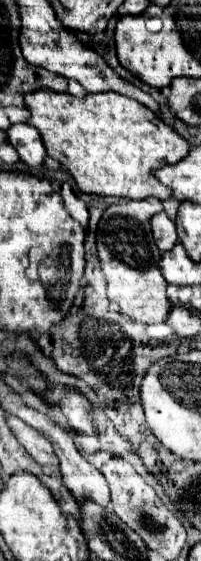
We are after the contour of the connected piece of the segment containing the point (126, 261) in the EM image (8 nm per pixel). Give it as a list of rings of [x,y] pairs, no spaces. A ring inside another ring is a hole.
[[[154,197],[144,201],[124,201],[110,205],[98,225],[96,245],[98,259],[108,281],[108,299],[118,303],[122,313],[140,323],[164,323],[172,303],[166,293],[166,279],[160,273],[158,261],[162,257],[150,231],[150,217],[162,211],[162,201]]]

